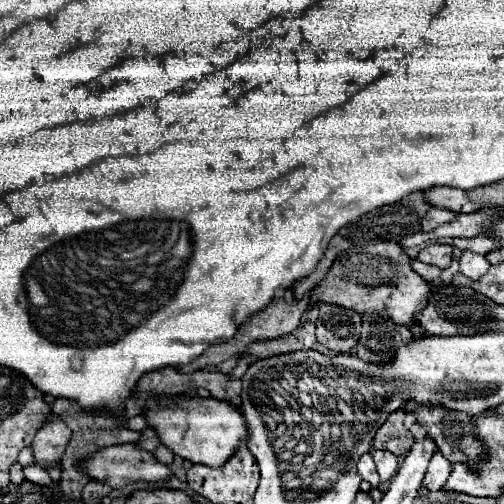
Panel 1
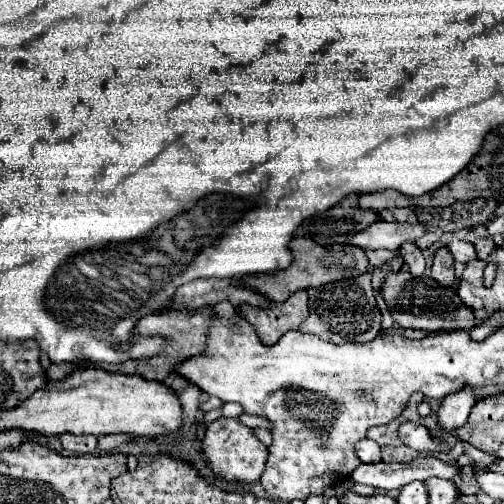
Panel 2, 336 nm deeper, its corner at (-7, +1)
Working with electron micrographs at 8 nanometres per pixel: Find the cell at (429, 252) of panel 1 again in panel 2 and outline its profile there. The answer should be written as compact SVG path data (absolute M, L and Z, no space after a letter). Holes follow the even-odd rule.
M439 247L435 251L435 257L433 257L433 267L431 267L431 275L433 279L437 279L443 287L451 287L453 281L455 281L455 275L453 275L453 255L445 249L445 247Z

